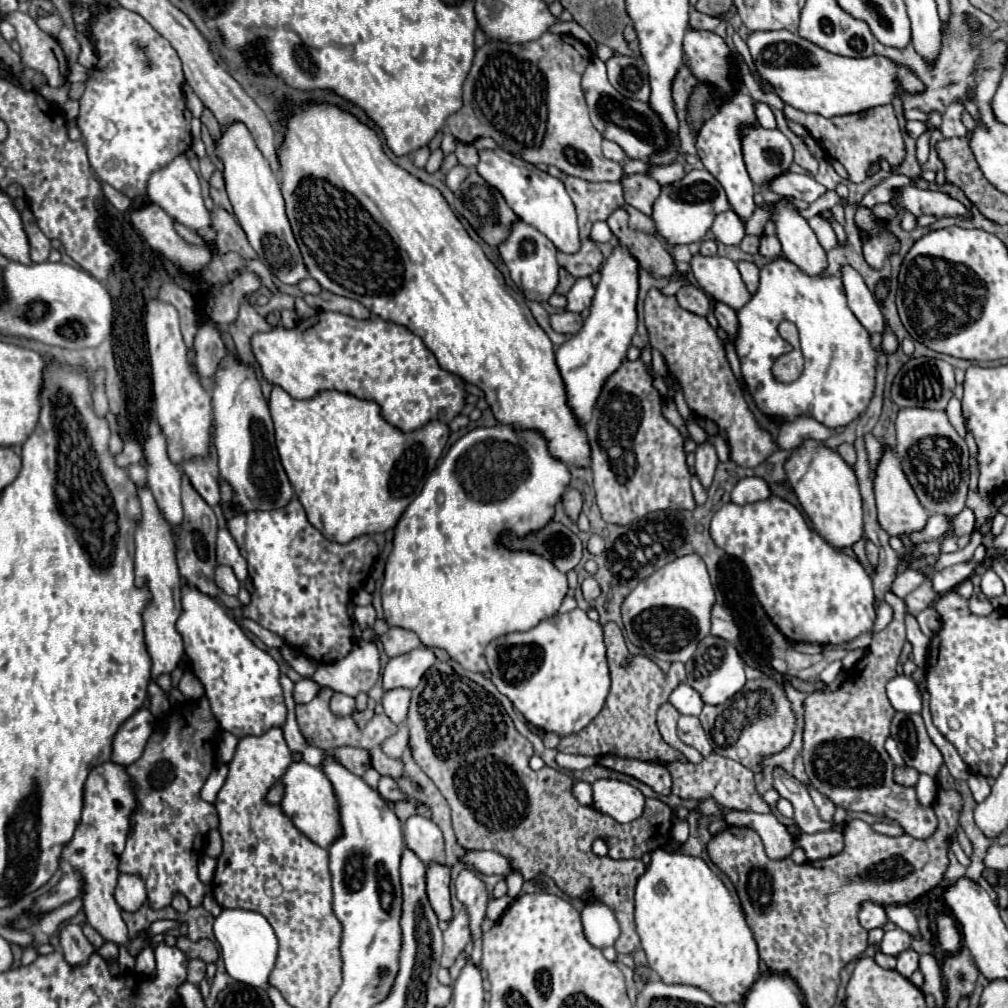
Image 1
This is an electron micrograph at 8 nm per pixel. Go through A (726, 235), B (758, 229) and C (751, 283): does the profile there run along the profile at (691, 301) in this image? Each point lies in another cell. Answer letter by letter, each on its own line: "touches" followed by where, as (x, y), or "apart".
A: apart
B: apart
C: apart

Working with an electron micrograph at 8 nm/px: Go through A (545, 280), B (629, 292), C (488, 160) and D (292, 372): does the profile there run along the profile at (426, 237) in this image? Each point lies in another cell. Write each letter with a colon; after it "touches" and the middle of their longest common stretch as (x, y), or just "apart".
A: touches (522, 294)
B: touches (566, 389)
C: apart
D: touches (424, 344)

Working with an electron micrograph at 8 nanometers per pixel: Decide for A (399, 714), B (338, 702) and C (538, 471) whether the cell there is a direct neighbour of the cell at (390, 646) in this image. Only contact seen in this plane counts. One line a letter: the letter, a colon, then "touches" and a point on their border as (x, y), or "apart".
A: apart
B: apart
C: touches (411, 631)

